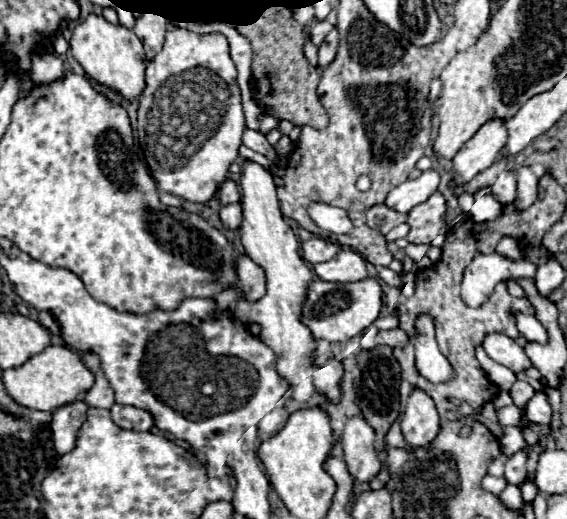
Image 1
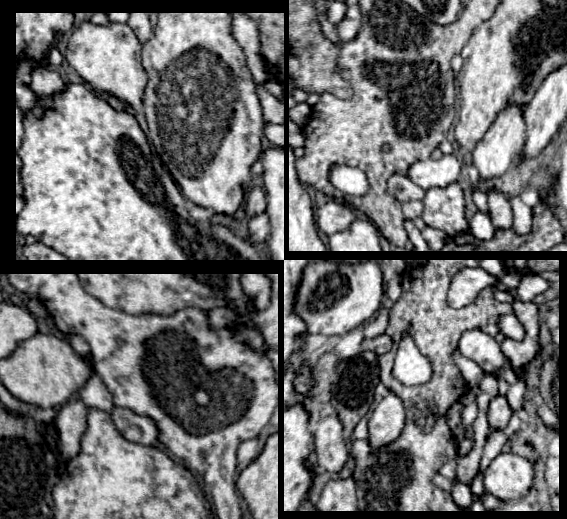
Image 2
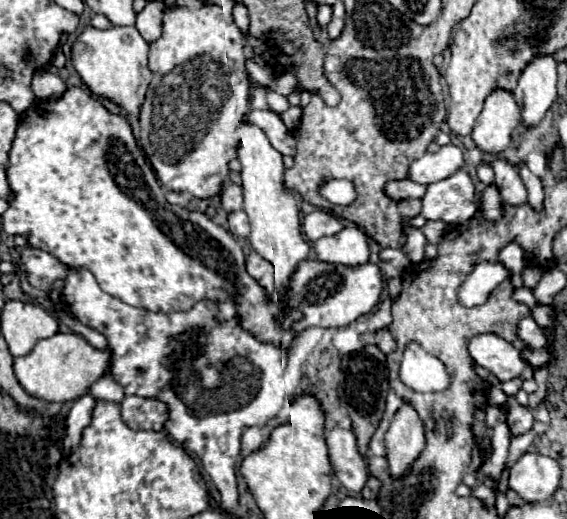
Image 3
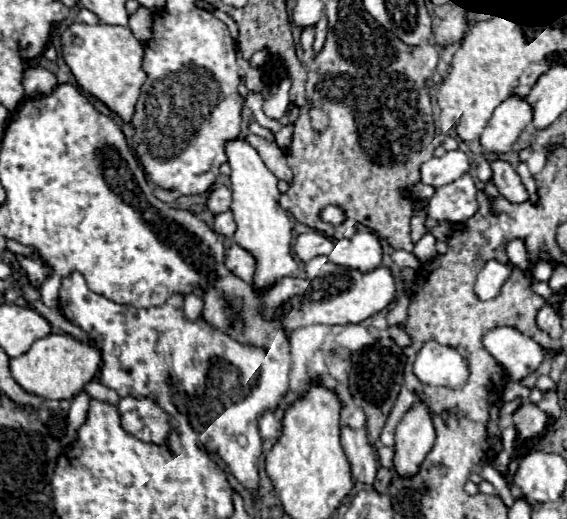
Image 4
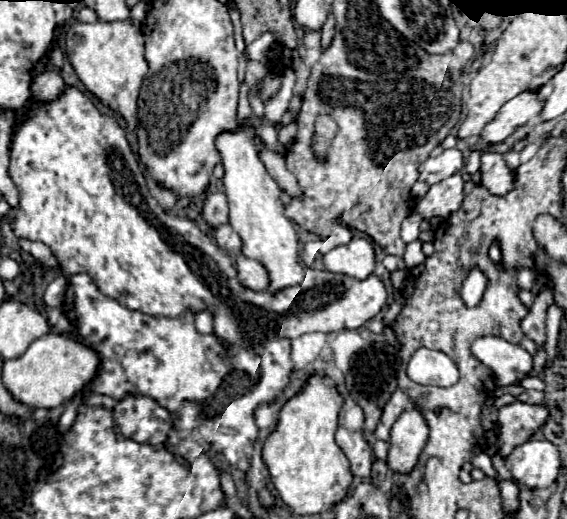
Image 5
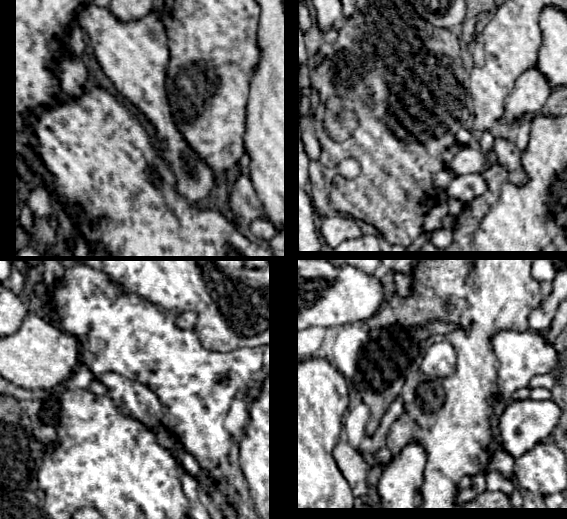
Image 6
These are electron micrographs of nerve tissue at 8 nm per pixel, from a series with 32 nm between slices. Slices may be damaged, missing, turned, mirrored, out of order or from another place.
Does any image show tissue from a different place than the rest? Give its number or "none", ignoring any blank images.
none

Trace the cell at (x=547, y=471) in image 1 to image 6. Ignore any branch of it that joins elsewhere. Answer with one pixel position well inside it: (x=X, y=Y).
(x=546, y=471)

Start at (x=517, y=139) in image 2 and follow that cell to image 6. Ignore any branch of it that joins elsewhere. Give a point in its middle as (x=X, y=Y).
(x=528, y=99)

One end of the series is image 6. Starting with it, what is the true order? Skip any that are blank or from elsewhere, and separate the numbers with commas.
6, 5, 4, 3, 2, 1

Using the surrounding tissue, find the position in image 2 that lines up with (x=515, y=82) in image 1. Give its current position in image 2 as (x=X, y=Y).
(x=531, y=61)

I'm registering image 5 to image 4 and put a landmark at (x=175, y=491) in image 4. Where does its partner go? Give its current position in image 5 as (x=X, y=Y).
(x=146, y=505)

